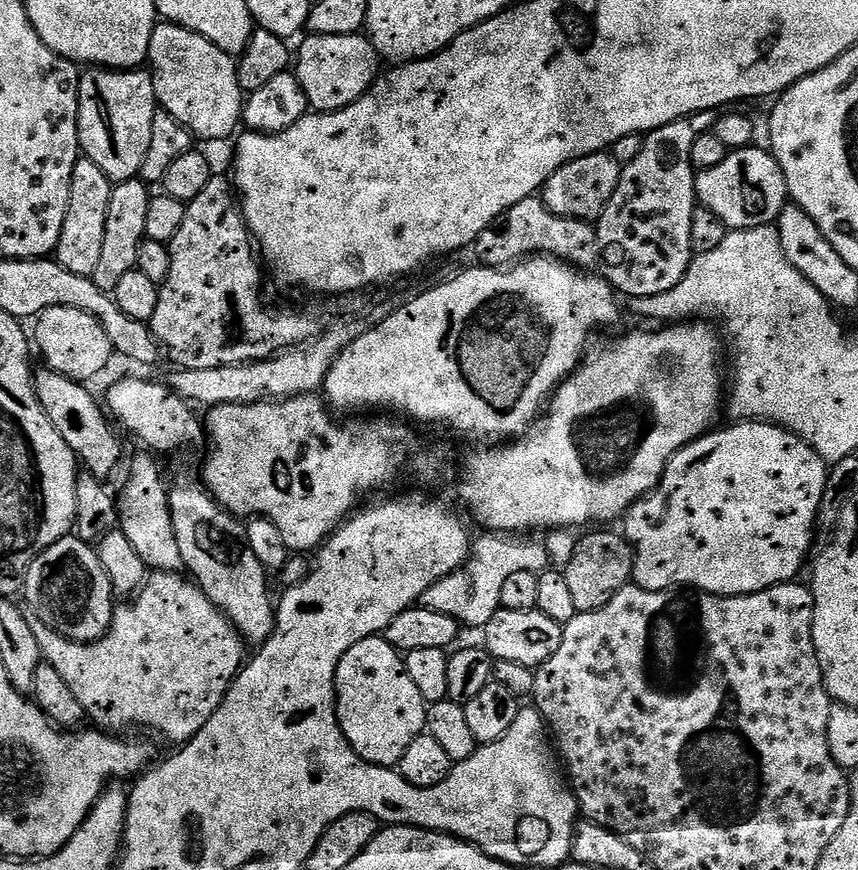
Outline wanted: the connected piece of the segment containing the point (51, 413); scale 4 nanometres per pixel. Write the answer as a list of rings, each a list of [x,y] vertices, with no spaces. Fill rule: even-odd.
[[[47,366],[35,369],[32,385],[38,394],[42,410],[46,410],[46,418],[54,422],[54,430],[58,430],[58,434],[62,434],[62,439],[66,441],[66,446],[74,450],[77,461],[100,481],[107,481],[107,476],[120,464],[120,440],[116,437],[117,429],[110,423],[101,403],[99,406],[95,398],[84,389],[87,387],[81,381],[66,378]]]

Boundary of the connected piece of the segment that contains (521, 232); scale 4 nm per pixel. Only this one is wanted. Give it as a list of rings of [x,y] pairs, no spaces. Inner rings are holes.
[[[539,195],[510,206],[476,239],[474,251],[485,268],[503,268],[533,256],[551,256],[563,260],[577,270],[592,270],[600,263],[600,252],[596,225],[590,220],[571,220],[554,214],[544,205]]]

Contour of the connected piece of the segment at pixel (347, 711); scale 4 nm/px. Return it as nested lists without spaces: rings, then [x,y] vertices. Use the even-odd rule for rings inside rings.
[[[383,635],[366,638],[342,654],[342,662],[336,667],[336,717],[355,752],[367,764],[380,764],[383,768],[399,765],[406,746],[425,731],[428,709],[422,694],[418,694],[418,686],[414,686],[406,670],[404,656],[390,647]]]

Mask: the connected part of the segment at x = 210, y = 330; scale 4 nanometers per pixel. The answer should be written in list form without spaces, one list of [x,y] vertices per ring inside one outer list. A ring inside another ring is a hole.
[[[213,174],[208,185],[203,188],[202,194],[198,194],[198,198],[187,201],[184,217],[182,218],[182,226],[178,229],[178,234],[174,234],[174,238],[167,245],[168,253],[170,254],[170,274],[166,274],[164,283],[160,285],[158,307],[154,310],[154,318],[150,321],[150,327],[152,329],[152,337],[156,339],[156,343],[166,353],[167,359],[169,356],[176,363],[175,367],[177,369],[214,370],[222,366],[253,364],[256,360],[268,360],[271,356],[277,356],[279,352],[283,352],[285,348],[293,348],[299,344],[305,344],[307,340],[314,340],[321,335],[320,320],[314,313],[271,312],[264,305],[264,300],[260,297],[260,283],[264,280],[263,274],[260,273],[262,264],[258,259],[258,252],[254,247],[252,234],[248,231],[248,224],[244,221],[244,214],[241,212],[237,197],[234,195],[233,181],[229,177],[227,180],[226,177],[220,176],[220,174]]]

